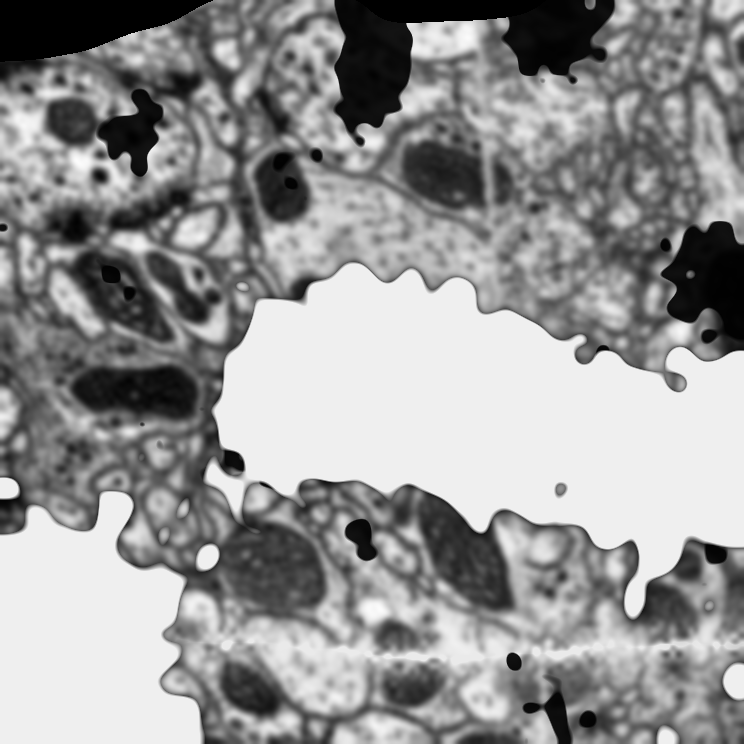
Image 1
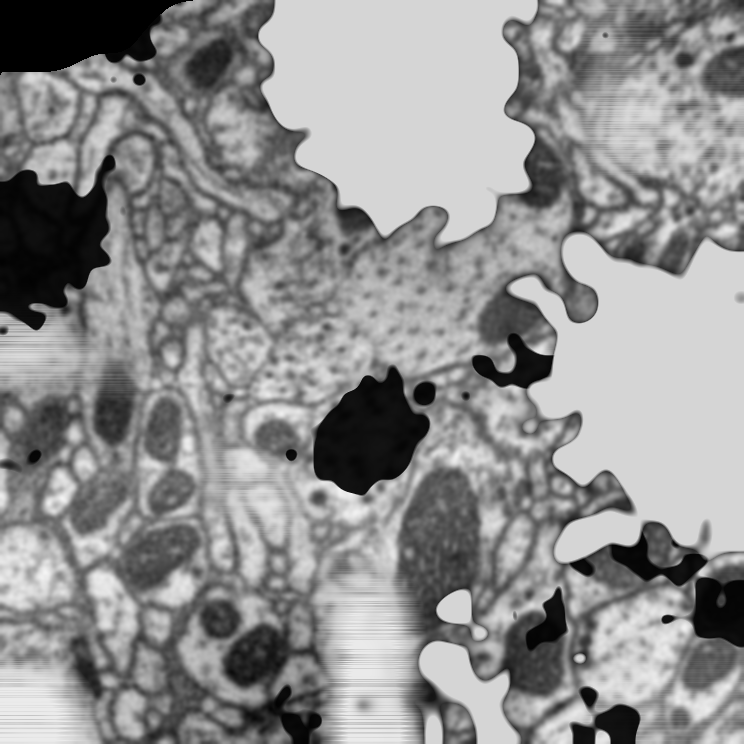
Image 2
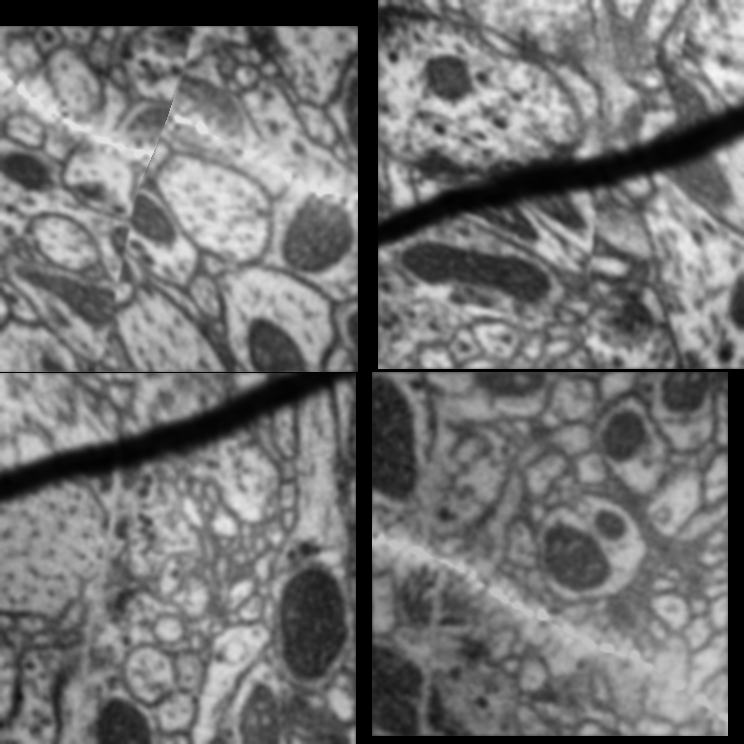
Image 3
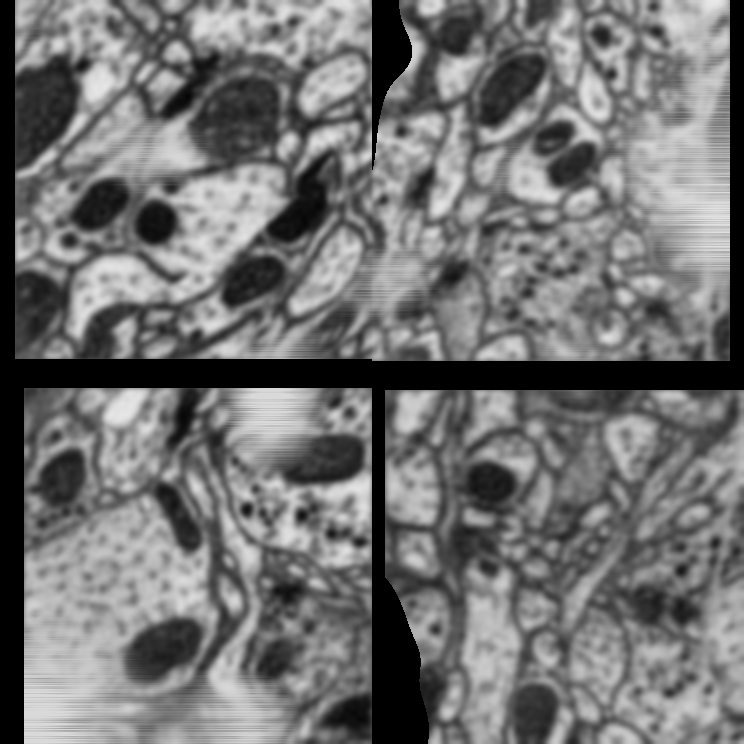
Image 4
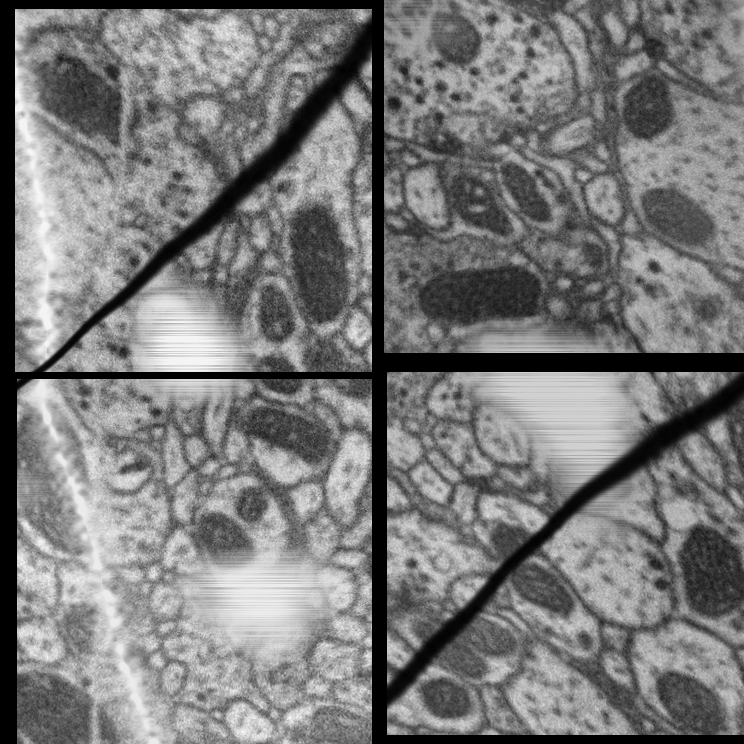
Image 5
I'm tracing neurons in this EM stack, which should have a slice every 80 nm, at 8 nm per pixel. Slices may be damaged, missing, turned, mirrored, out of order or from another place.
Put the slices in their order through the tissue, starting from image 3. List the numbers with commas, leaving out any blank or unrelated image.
3, 1, 5, 2, 4

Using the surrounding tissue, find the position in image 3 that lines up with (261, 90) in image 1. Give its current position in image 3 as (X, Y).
(660, 52)

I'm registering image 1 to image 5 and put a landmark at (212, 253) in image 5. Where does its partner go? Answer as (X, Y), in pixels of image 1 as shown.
(629, 320)

